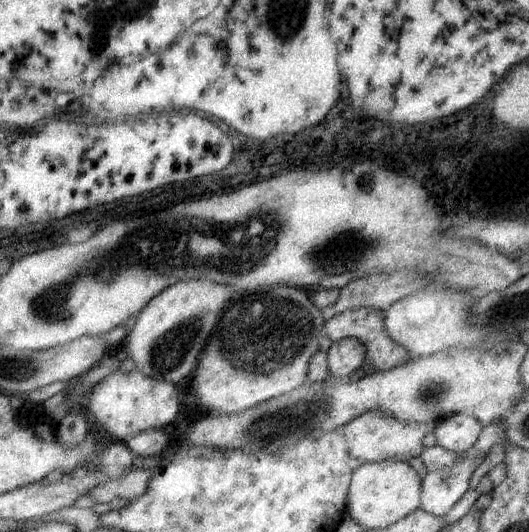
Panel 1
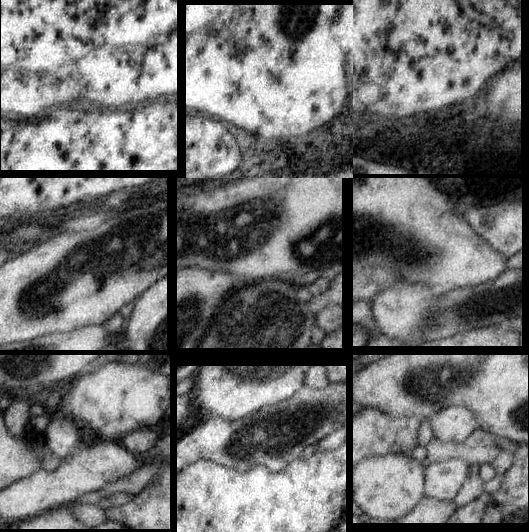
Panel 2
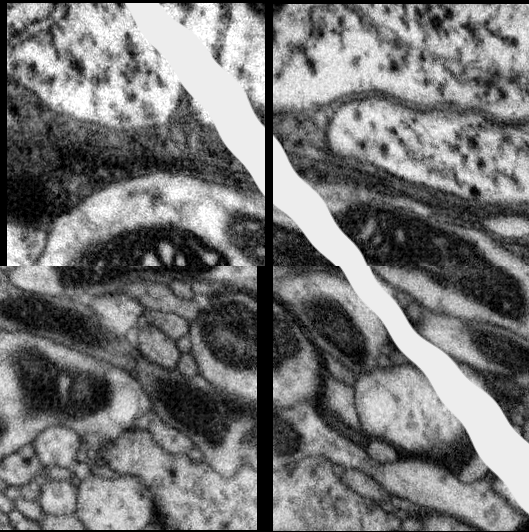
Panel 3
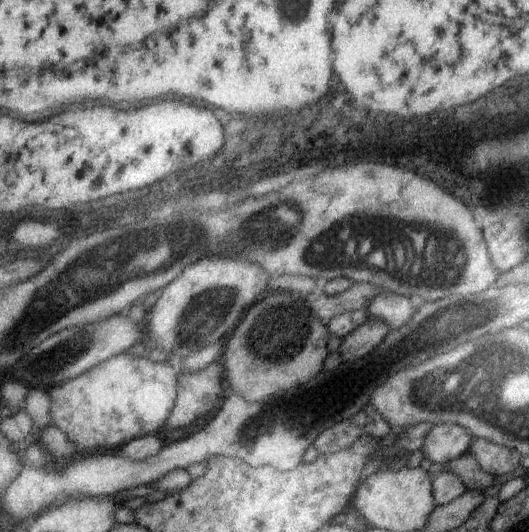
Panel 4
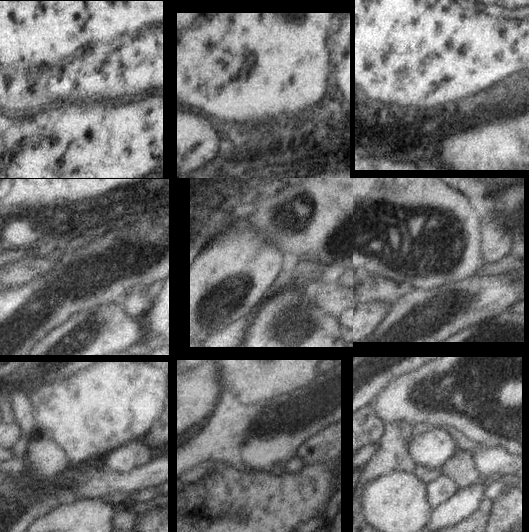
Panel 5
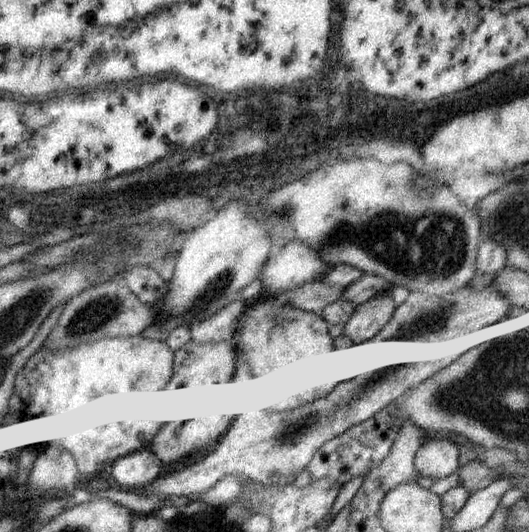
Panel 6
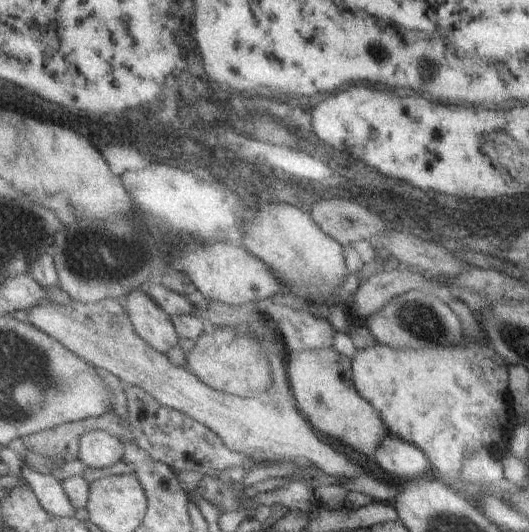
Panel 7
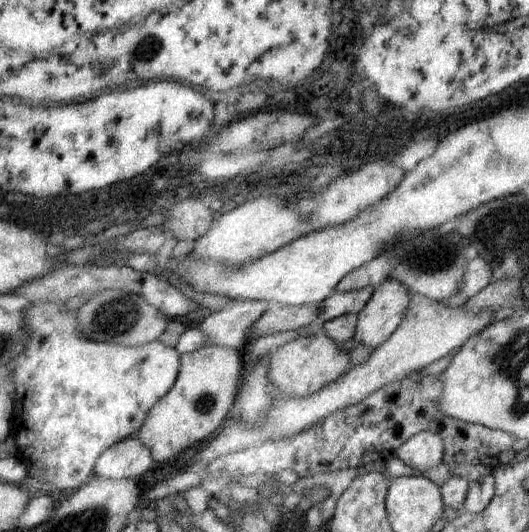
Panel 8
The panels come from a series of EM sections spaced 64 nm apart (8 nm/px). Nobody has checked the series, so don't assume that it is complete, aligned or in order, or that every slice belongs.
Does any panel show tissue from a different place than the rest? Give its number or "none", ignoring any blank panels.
none

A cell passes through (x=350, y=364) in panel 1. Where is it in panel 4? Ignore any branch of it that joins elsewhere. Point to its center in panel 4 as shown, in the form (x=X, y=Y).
(x=370, y=333)

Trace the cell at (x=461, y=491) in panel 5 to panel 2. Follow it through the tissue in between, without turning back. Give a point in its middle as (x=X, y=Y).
(x=428, y=515)

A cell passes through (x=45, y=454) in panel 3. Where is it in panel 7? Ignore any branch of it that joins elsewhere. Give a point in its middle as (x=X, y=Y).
(x=100, y=449)

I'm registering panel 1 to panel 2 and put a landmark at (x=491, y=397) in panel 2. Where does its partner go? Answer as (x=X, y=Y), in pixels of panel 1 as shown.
(x=492, y=407)

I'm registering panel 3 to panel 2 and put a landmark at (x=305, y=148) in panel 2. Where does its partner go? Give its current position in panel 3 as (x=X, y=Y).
(x=226, y=157)

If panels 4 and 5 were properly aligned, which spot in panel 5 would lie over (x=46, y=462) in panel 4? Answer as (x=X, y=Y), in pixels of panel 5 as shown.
(x=37, y=469)

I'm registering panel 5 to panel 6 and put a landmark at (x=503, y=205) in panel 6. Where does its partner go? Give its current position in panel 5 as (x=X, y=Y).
(x=501, y=204)

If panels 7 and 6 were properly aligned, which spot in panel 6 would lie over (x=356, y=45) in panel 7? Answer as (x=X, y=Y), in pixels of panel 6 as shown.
(x=169, y=33)

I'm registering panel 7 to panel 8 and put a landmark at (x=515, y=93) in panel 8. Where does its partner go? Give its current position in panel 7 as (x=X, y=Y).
(x=13, y=93)

